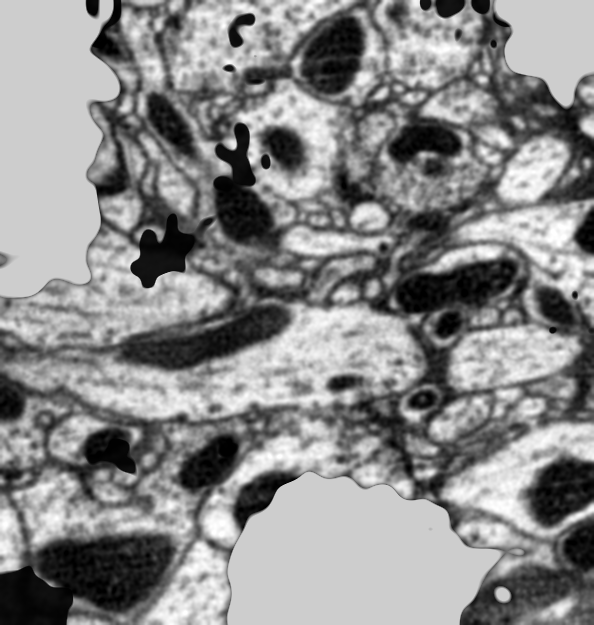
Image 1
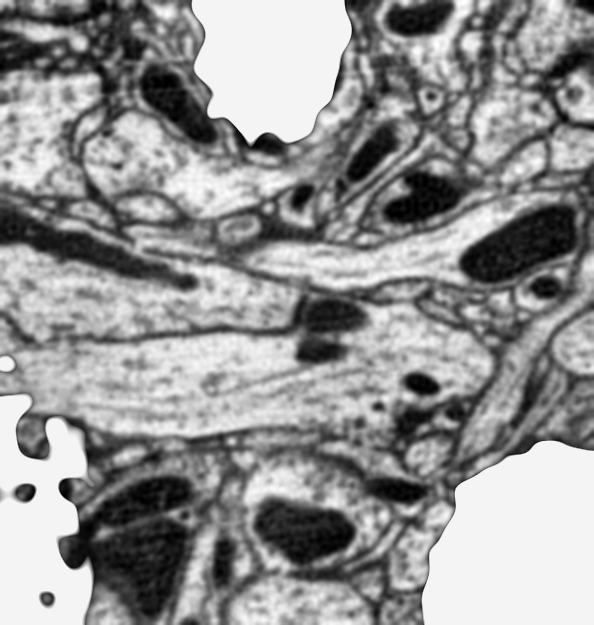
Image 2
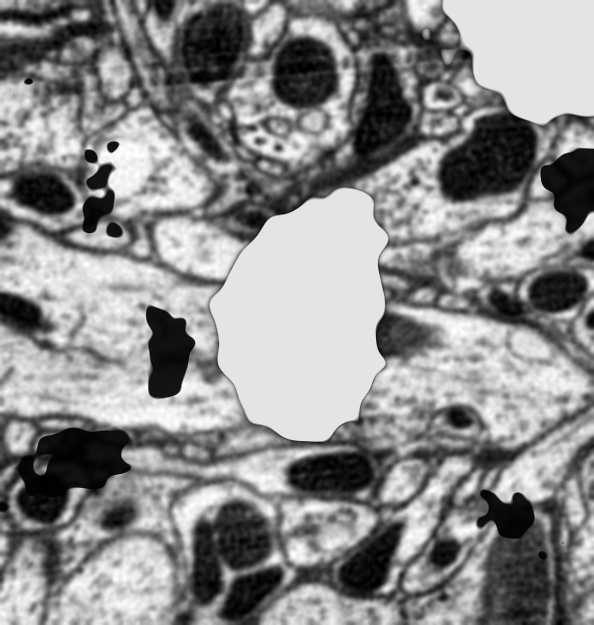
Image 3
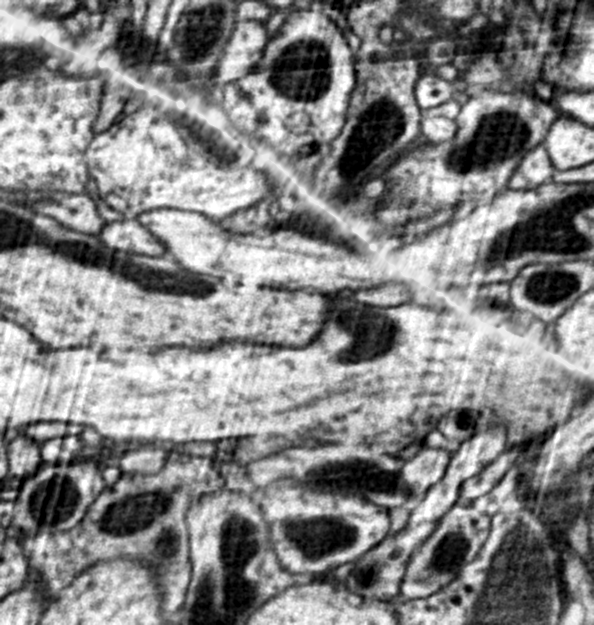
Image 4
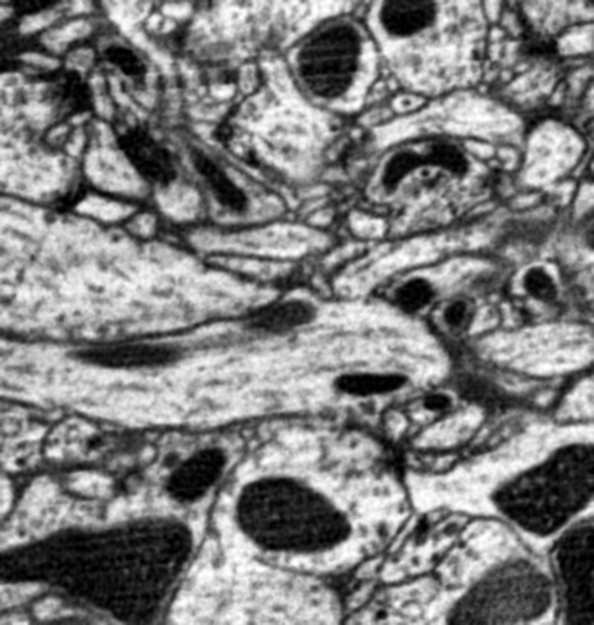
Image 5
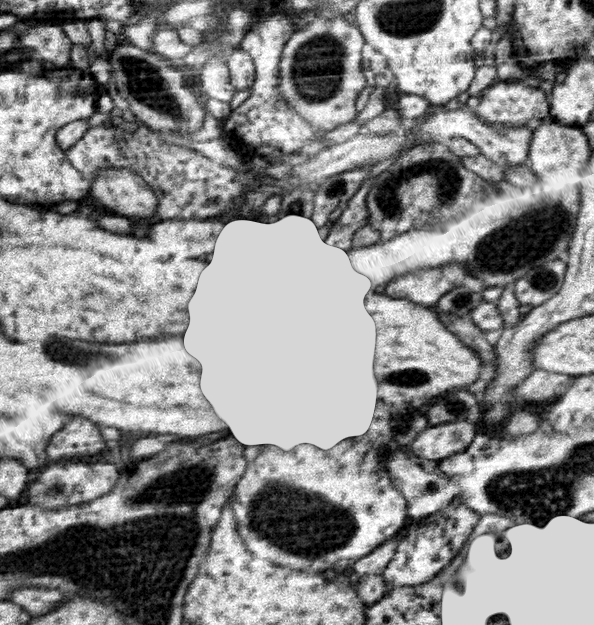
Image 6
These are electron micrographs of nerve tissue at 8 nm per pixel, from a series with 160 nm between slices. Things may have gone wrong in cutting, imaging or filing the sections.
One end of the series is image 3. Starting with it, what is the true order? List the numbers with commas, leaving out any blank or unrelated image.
3, 4, 2, 6, 5, 1

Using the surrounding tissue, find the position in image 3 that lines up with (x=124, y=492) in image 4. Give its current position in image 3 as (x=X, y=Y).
(x=117, y=488)

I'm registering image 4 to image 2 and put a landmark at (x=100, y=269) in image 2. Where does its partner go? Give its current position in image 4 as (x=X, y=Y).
(x=107, y=273)

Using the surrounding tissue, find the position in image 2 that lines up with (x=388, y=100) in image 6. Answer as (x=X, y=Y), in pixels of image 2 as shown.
(x=393, y=98)

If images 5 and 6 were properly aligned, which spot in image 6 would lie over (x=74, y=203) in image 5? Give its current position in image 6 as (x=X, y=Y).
(x=69, y=205)

